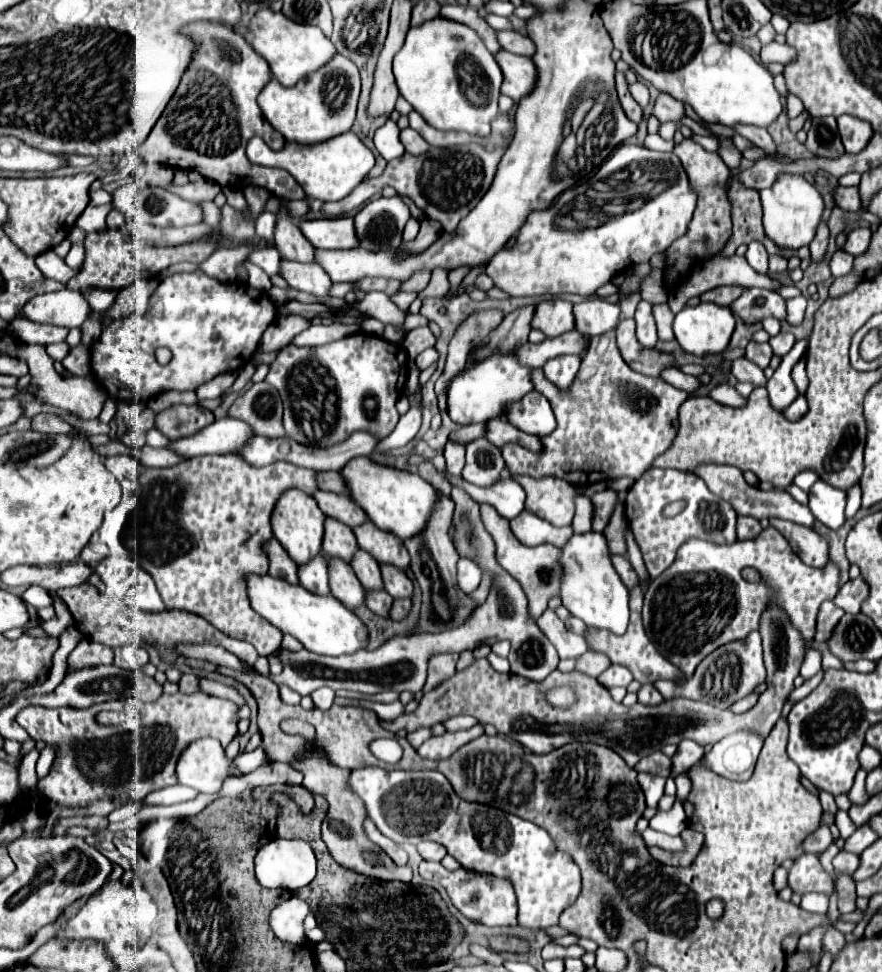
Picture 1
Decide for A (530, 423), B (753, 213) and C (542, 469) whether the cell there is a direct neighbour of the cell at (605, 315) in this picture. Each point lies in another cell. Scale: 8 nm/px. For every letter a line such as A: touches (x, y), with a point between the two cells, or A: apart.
A: apart
B: apart
C: touches (604, 333)

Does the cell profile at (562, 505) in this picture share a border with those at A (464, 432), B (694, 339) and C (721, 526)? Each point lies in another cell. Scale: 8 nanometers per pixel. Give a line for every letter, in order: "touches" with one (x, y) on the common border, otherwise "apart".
A: apart
B: apart
C: apart

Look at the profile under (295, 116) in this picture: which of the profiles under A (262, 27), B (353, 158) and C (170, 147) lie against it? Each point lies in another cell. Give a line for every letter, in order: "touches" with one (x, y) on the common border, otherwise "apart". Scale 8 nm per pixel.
A: touches (305, 76)
B: touches (317, 142)
C: touches (263, 114)

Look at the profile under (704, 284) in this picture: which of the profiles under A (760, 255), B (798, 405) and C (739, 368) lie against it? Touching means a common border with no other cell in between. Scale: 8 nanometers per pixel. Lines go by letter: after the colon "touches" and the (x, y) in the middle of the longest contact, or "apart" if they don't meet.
A: touches (753, 268)
B: apart
C: apart

